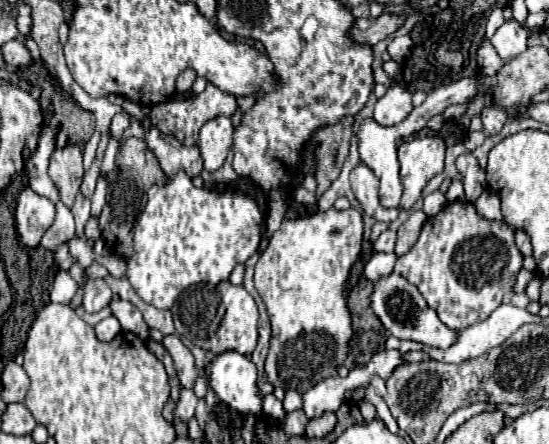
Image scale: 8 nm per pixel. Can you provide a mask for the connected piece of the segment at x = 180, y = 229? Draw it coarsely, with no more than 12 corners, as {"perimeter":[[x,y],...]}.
{"perimeter":[[184,172],[148,190],[126,278],[172,308],[258,250],[252,198]]}

